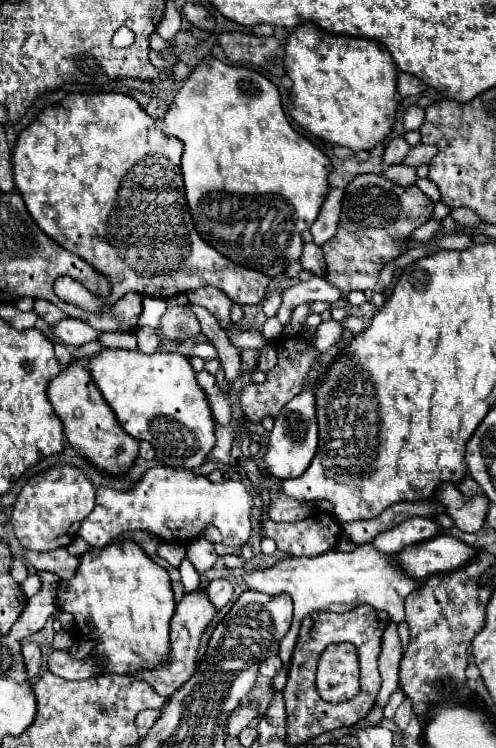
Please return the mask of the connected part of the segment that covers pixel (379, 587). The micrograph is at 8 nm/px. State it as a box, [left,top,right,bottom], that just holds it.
[243,544,419,666]

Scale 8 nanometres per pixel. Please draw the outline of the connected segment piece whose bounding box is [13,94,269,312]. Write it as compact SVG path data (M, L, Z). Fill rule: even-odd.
M67 94L59 104L51 105L42 110L35 122L25 128L19 138L17 144L13 148L13 180L15 186L19 190L19 194L23 196L23 202L31 214L31 218L39 224L41 230L47 232L47 236L51 236L53 240L57 240L63 248L69 248L69 252L73 254L81 254L81 258L89 264L93 264L97 268L97 272L105 274L111 284L113 284L113 294L107 298L99 298L93 296L87 288L68 276L57 278L53 285L53 290L63 302L75 304L87 312L101 312L103 306L111 306L115 302L119 302L127 292L137 292L141 296L161 296L161 298L171 298L175 294L181 292L191 292L203 286L217 286L219 290L223 290L235 304L259 304L261 300L265 300L267 296L267 284L269 278L261 272L253 272L249 268L237 266L235 262L227 260L225 256L221 256L215 248L211 248L207 242L203 242L203 238L199 236L199 232L193 226L191 214L189 214L189 206L187 206L187 198L185 198L185 188L183 188L183 174L181 174L181 154L183 154L183 144L177 138L167 138L155 124L155 120L131 98L125 94ZM125 188L125 214L123 210L117 210L117 198Z

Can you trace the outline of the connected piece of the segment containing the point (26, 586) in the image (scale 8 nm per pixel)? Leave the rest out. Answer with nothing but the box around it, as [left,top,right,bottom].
[21,574,39,598]

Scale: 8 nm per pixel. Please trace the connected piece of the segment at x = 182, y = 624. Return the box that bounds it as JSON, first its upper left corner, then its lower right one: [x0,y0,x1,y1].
[135,588,217,696]

